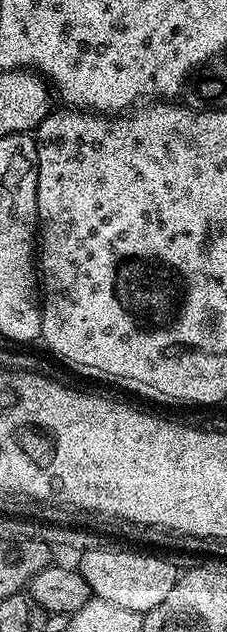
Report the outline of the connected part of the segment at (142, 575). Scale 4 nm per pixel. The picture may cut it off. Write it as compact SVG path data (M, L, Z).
M99 546L81 553L77 557L76 567L97 599L112 602L112 606L124 606L124 610L145 614L160 606L160 602L164 602L164 598L172 594L172 590L178 584L180 568L175 561L174 565L172 561L165 560L162 557L165 555L151 554L146 550L130 551L134 552Z

